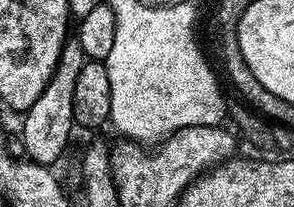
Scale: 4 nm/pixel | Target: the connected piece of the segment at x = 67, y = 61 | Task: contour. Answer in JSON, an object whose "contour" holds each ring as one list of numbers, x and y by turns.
{"contour":[[75,36,65,39,65,47,57,61,57,70,51,76,43,96,31,104,29,110,24,111,25,141,24,157,30,162,38,162,41,166,52,167,53,161,69,146,69,137,75,131,73,120,73,93,75,92,75,80,79,80,79,72,83,72,83,64,87,61,83,48]]}

